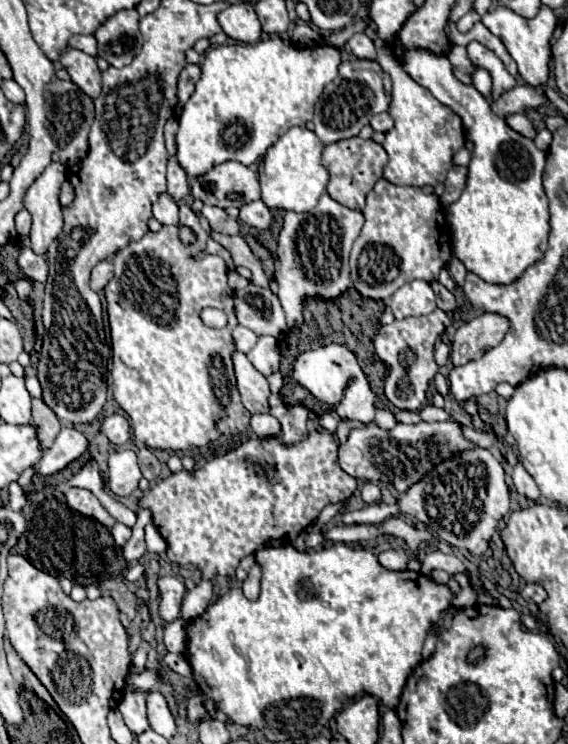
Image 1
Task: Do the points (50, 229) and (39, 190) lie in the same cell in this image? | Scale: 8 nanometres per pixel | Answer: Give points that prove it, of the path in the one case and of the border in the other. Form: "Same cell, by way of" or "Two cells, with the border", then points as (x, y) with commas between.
Same cell, by way of (49, 218)

